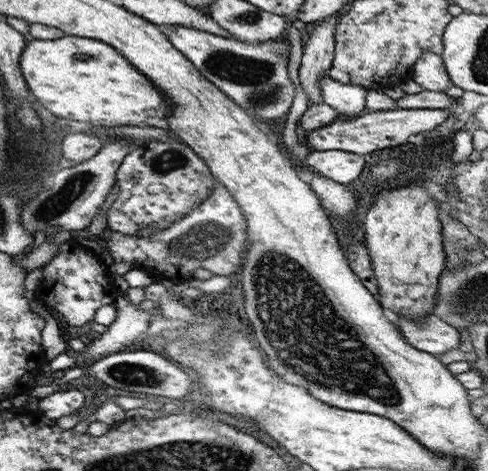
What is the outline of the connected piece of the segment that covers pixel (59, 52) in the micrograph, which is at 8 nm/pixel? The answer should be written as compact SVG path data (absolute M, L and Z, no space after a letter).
M63 35L55 40L31 39L21 51L19 68L26 88L53 116L79 122L143 122L149 116L163 118L165 100L121 54L105 42Z

